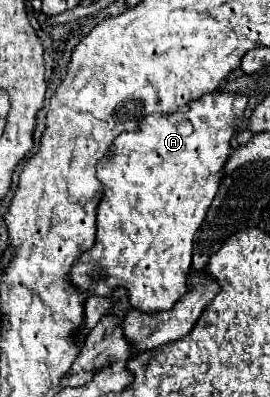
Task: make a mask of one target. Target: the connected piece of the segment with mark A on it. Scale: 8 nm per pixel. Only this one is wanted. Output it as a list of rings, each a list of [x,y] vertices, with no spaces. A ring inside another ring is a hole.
[[[213,92],[191,104],[187,112],[145,116],[137,132],[123,132],[115,138],[109,156],[103,158],[97,168],[97,176],[103,184],[103,200],[97,212],[97,240],[95,246],[73,264],[69,272],[73,288],[101,298],[111,298],[117,288],[125,288],[131,306],[145,314],[169,310],[181,300],[187,292],[185,280],[191,268],[193,236],[219,190],[221,170],[231,150],[229,142],[243,130],[245,106],[247,98],[243,94]]]

